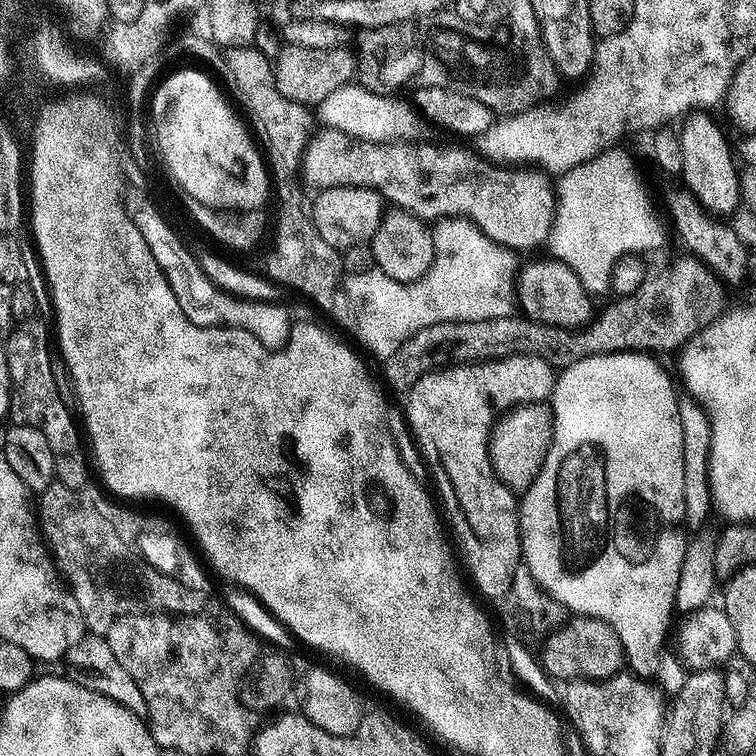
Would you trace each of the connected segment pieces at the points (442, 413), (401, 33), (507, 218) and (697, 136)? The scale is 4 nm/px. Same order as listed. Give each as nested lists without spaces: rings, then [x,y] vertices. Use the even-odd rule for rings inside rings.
[[[504,356],[501,360],[481,360],[475,364],[452,364],[436,369],[435,372],[428,372],[406,394],[408,400],[408,420],[412,423],[412,432],[416,435],[416,440],[420,443],[420,448],[424,451],[424,456],[430,463],[436,464],[438,471],[444,475],[444,480],[448,483],[448,488],[452,491],[452,496],[456,499],[456,508],[460,511],[460,528],[464,531],[464,548],[468,551],[468,572],[472,575],[472,580],[476,583],[476,588],[484,596],[489,596],[497,602],[503,601],[510,590],[511,582],[515,578],[518,569],[522,564],[520,554],[520,505],[518,496],[499,480],[495,473],[494,466],[491,464],[491,454],[489,452],[489,436],[494,425],[494,415],[492,416],[492,400],[496,404],[506,404],[505,406],[522,405],[525,402],[544,402],[552,395],[552,388],[556,385],[557,373],[551,364],[545,362],[537,356]]]
[[[445,10],[436,12],[432,16],[427,16],[421,20],[414,20],[411,24],[395,24],[394,26],[384,26],[382,28],[369,28],[359,33],[360,41],[357,42],[355,51],[358,53],[358,83],[361,88],[368,88],[372,92],[381,94],[392,94],[397,90],[395,88],[404,88],[407,84],[416,84],[420,88],[454,88],[456,91],[466,94],[470,98],[474,98],[478,102],[484,104],[485,109],[492,108],[496,114],[517,114],[519,112],[527,112],[528,109],[537,107],[541,102],[547,101],[556,92],[556,80],[558,81],[558,73],[552,60],[544,51],[539,43],[523,40],[517,32],[512,31],[507,26],[497,26],[495,24],[471,24],[466,22],[462,17],[456,15],[455,11]]]
[[[324,128],[317,131],[305,143],[302,149],[302,159],[298,165],[299,171],[304,171],[305,185],[313,184],[313,189],[333,188],[334,186],[358,186],[359,188],[374,188],[385,201],[391,202],[400,208],[407,209],[414,215],[420,217],[425,222],[439,222],[445,218],[463,218],[471,220],[473,224],[478,225],[488,237],[501,246],[510,250],[516,248],[530,248],[538,245],[542,240],[549,239],[552,230],[552,220],[556,216],[556,197],[554,195],[554,180],[547,171],[537,170],[532,166],[501,166],[492,163],[490,160],[481,158],[471,147],[468,148],[443,148],[440,144],[408,144],[412,142],[377,142],[375,140],[356,140],[352,136],[347,136],[345,132],[339,132],[336,128]]]
[[[696,114],[689,115],[683,121],[684,129],[681,127],[678,132],[682,146],[683,187],[695,196],[705,213],[716,218],[731,217],[740,207],[742,191],[742,180],[736,177],[734,148],[728,145],[727,138],[710,117],[694,115]]]

